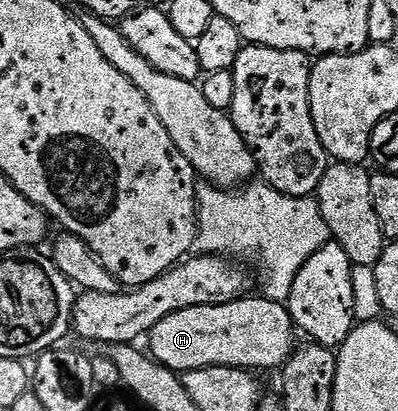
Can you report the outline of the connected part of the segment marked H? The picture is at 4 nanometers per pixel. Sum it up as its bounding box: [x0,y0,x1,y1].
[147,296,295,372]

